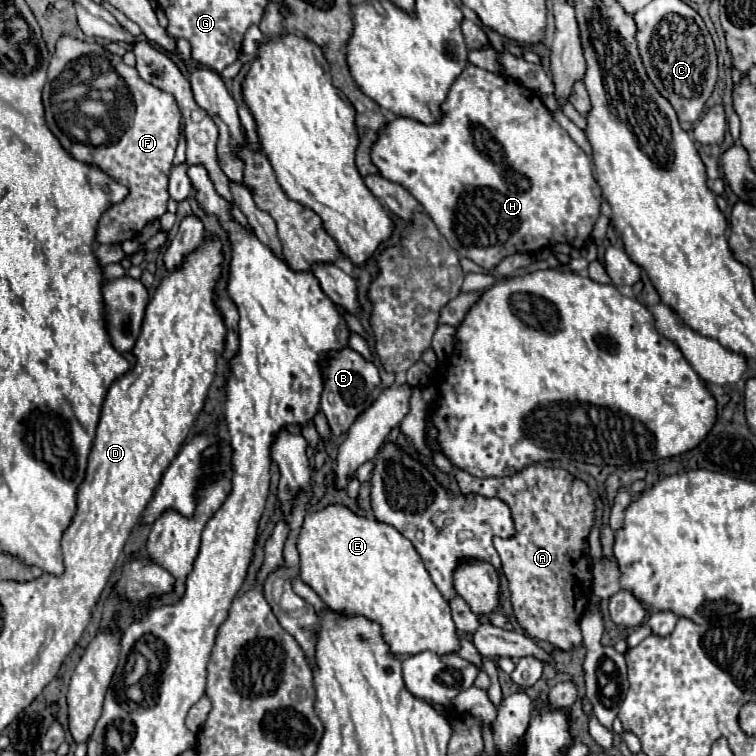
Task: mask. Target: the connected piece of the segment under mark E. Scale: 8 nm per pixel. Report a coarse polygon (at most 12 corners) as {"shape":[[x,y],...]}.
{"shape":[[329,504],[301,580],[393,654],[457,652],[447,600],[393,526]]}

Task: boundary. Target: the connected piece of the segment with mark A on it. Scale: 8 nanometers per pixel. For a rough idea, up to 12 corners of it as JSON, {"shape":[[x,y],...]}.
{"shape":[[563,468],[473,478],[515,534],[501,548],[517,624],[583,642],[593,494]]}

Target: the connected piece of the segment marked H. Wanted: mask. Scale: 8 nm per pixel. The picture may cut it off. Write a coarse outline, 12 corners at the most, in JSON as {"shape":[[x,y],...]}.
{"shape":[[467,66],[371,160],[459,256],[567,242],[591,158],[533,90]]}

